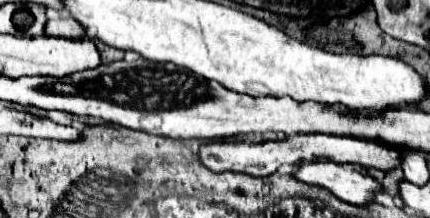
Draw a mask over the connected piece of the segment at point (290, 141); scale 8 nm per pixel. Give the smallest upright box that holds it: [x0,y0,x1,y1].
[199,134,399,176]

